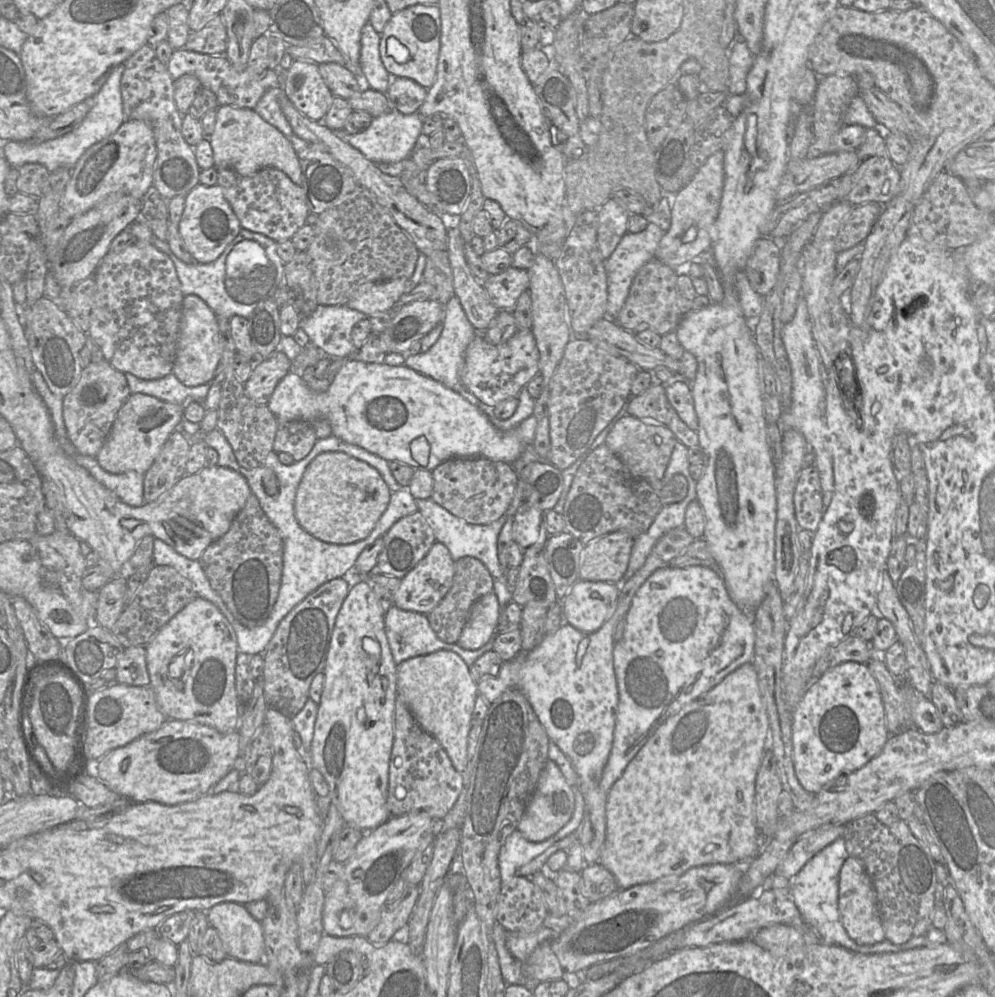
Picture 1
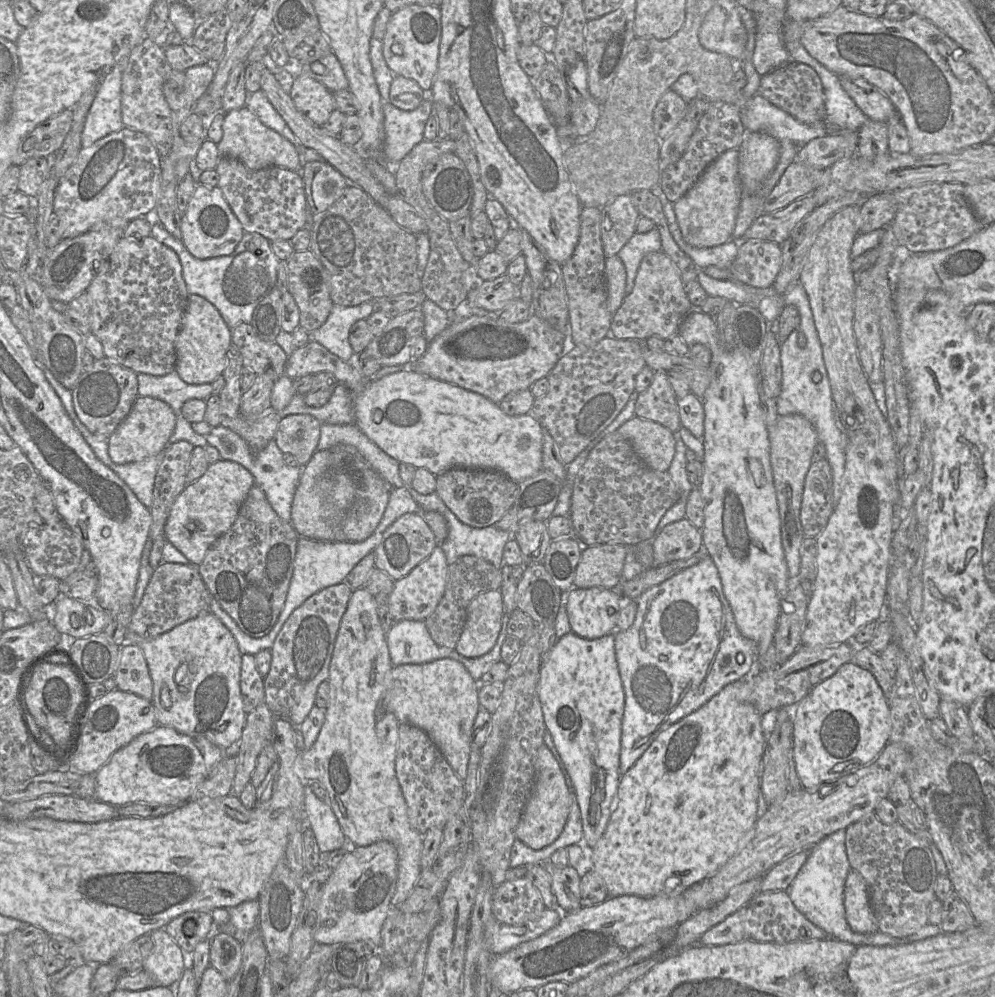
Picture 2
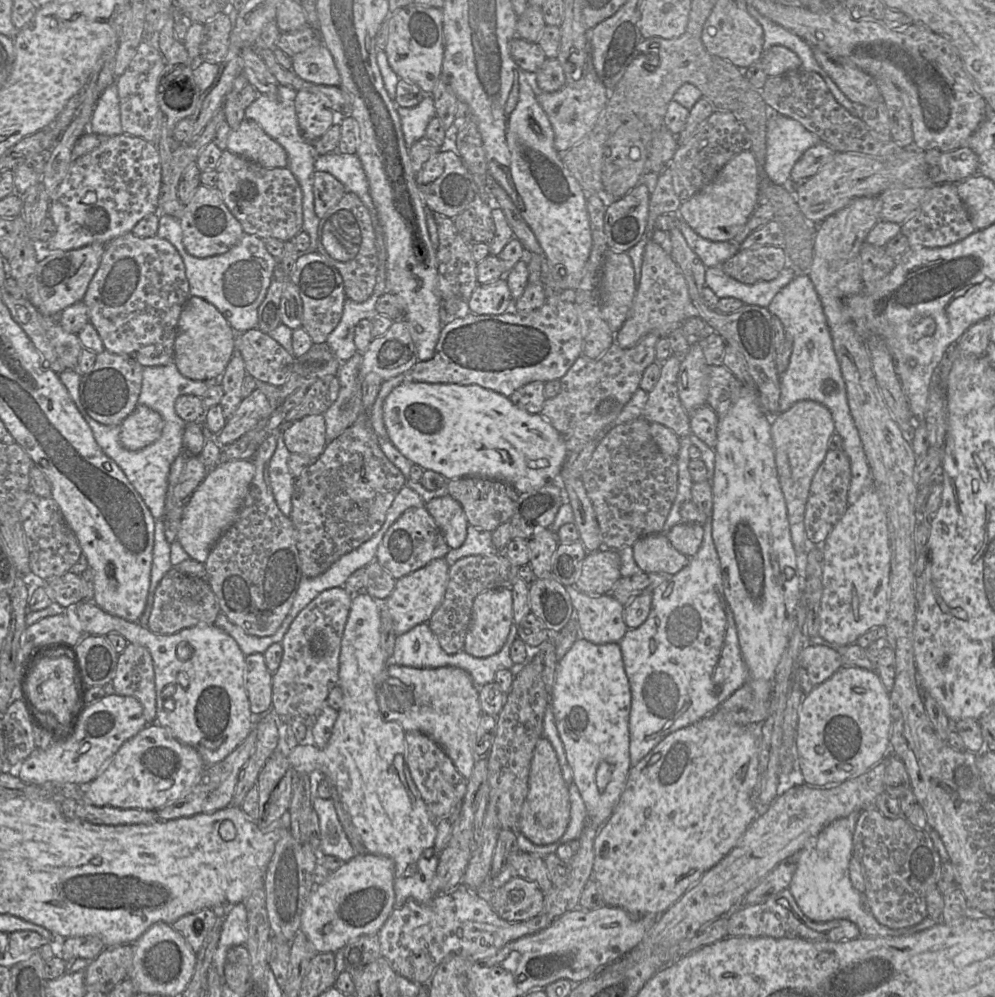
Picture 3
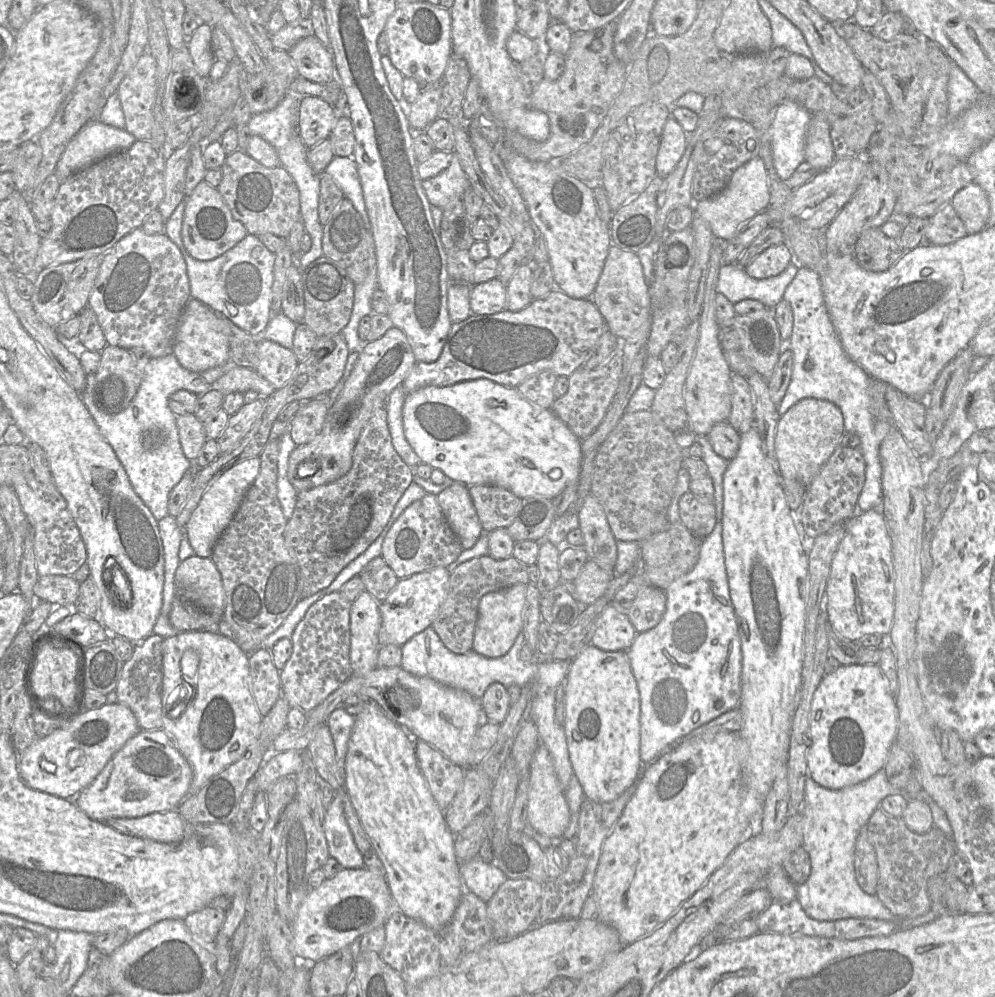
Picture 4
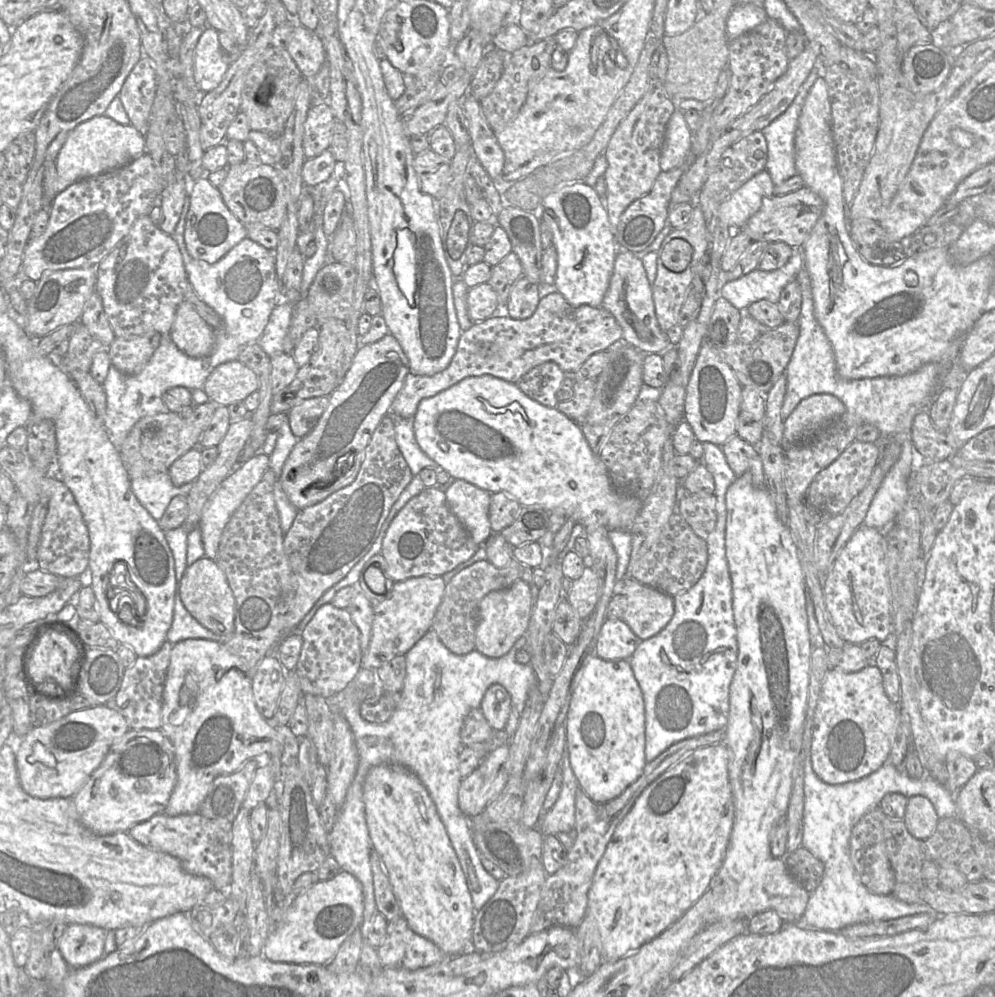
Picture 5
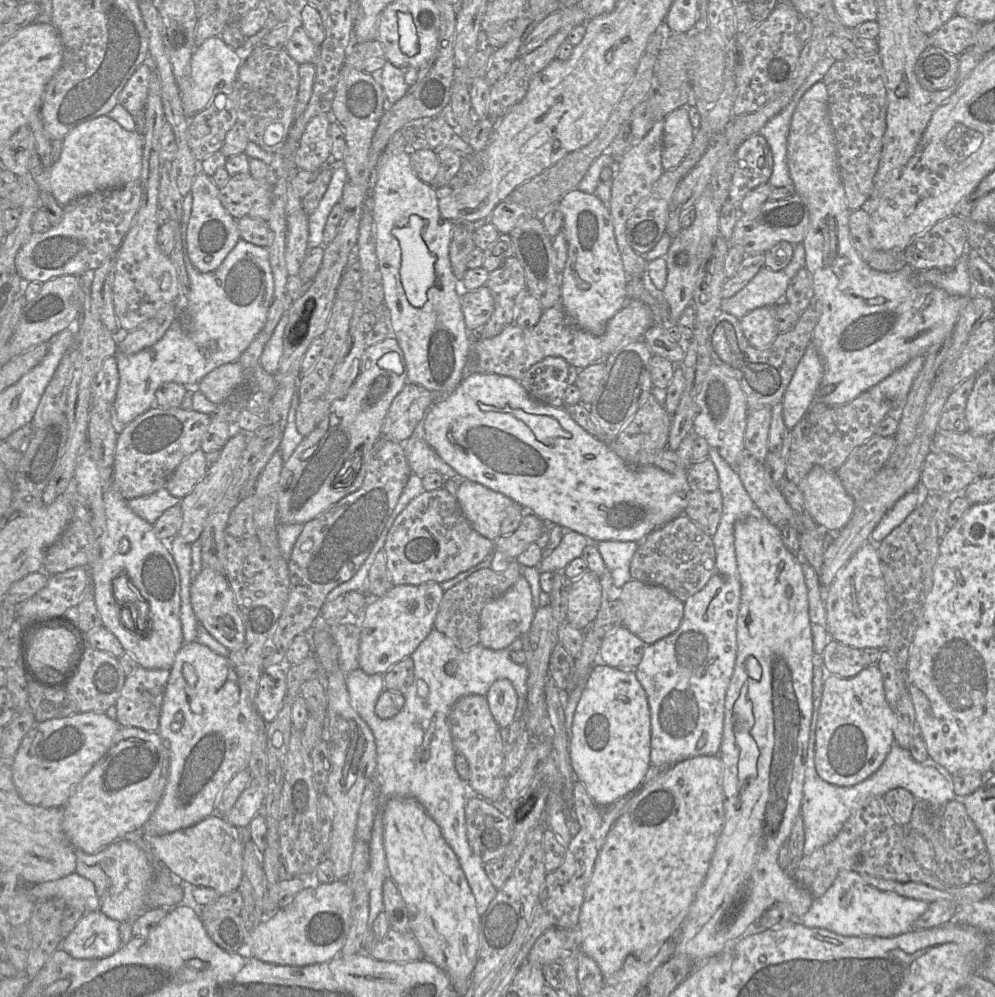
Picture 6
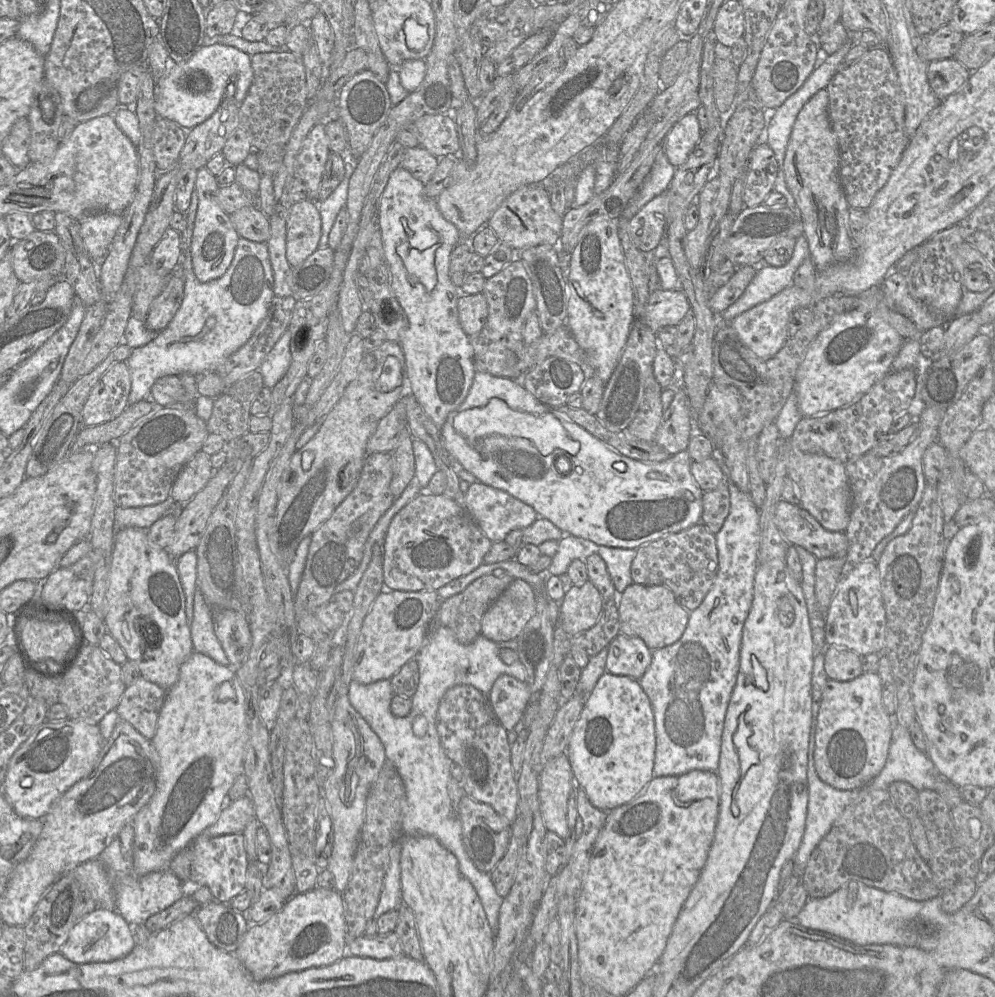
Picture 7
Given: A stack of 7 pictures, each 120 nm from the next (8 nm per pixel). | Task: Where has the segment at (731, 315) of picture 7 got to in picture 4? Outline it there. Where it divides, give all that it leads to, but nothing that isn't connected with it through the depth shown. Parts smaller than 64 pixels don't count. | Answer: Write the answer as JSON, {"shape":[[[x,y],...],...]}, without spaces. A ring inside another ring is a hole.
{"shape":[[[792,258],[778,275],[756,279],[746,274],[737,263],[724,262],[719,269],[716,291],[723,294],[732,304],[744,299],[753,299],[773,309],[783,298],[785,289],[799,267],[800,265]]]}

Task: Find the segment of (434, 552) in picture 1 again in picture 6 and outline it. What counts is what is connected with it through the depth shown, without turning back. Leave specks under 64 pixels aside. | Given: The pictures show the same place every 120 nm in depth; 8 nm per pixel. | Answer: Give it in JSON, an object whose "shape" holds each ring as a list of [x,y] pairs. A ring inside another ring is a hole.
{"shape":[[[397,585],[378,599],[370,599],[360,619],[359,668],[368,675],[384,675],[392,666],[411,657],[434,629],[434,622],[444,595],[441,585]]]}

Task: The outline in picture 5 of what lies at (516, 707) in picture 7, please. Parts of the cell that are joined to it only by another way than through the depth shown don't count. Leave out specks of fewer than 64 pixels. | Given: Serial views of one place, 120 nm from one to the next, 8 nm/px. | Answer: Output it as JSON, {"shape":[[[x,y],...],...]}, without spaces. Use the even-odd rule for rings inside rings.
{"shape":[[[493,684],[486,690],[480,708],[495,731],[504,730],[512,708],[511,696],[503,685]]]}

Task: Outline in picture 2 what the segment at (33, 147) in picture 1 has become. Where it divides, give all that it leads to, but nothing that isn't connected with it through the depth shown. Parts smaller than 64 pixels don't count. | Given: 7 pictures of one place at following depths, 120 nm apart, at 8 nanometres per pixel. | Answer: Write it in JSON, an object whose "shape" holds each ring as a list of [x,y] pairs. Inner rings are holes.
{"shape":[[[126,60],[118,62],[98,85],[81,135],[83,148],[125,127],[121,110],[122,76],[125,68]]]}

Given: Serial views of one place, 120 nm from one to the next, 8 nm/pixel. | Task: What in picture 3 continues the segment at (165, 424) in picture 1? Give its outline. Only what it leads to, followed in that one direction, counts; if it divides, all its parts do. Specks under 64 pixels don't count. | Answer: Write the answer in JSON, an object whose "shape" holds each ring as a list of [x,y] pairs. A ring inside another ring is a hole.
{"shape":[[[138,404],[120,424],[120,442],[127,450],[141,450],[159,439],[163,426],[156,411]]]}

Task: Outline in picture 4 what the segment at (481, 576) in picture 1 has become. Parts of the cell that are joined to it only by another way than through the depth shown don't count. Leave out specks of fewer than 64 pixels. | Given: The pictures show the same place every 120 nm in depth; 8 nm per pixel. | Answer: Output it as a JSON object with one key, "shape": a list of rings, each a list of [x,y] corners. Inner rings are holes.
{"shape":[[[490,555],[473,558],[460,564],[450,574],[446,599],[432,624],[444,645],[453,653],[465,654],[472,651],[478,607],[481,598],[487,593],[508,588],[516,584],[528,584],[528,565],[513,556],[497,560]]]}

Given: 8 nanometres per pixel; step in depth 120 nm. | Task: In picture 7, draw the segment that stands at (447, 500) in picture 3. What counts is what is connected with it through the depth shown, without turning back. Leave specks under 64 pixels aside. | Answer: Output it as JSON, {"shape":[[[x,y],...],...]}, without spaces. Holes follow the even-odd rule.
{"shape":[[[481,482],[472,483],[465,493],[465,509],[493,543],[505,540],[507,534],[512,530],[529,527],[539,517],[530,505],[503,490]]]}

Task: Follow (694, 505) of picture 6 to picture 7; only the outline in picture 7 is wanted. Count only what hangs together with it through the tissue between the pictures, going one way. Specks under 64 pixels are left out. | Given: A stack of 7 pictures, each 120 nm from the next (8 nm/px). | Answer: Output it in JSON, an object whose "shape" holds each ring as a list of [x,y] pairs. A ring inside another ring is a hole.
{"shape":[[[725,482],[715,490],[704,492],[702,504],[700,523],[703,523],[710,532],[716,535],[730,512],[730,493],[727,483]]]}

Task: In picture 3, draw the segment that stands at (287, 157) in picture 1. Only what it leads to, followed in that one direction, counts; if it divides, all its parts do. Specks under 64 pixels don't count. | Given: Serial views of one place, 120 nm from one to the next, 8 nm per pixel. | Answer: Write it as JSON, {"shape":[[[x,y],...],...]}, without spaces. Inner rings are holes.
{"shape":[[[246,118],[238,129],[231,130],[229,133],[226,150],[265,168],[284,168],[288,164],[287,153],[284,148],[268,136],[255,121]]]}

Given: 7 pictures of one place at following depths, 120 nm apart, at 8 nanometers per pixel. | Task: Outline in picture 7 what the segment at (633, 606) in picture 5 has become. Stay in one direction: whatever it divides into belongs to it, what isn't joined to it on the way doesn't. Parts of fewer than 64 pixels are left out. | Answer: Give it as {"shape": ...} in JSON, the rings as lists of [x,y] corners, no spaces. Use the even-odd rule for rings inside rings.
{"shape":[[[632,583],[618,598],[620,633],[641,638],[652,651],[677,642],[683,635],[690,612],[676,600],[666,586],[645,586]]]}

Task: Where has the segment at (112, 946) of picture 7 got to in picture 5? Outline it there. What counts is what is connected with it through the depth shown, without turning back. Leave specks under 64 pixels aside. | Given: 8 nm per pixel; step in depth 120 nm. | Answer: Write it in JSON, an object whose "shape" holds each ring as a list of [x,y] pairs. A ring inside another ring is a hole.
{"shape":[[[88,924],[67,925],[60,937],[58,949],[71,968],[88,966],[104,956],[107,931]]]}

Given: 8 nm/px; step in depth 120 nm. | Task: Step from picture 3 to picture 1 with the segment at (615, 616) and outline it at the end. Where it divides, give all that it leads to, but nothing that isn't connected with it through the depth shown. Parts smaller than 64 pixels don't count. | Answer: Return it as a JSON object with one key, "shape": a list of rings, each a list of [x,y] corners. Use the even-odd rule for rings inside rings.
{"shape":[[[578,579],[562,601],[564,616],[568,624],[586,634],[597,631],[615,609],[620,583],[588,581]]]}

